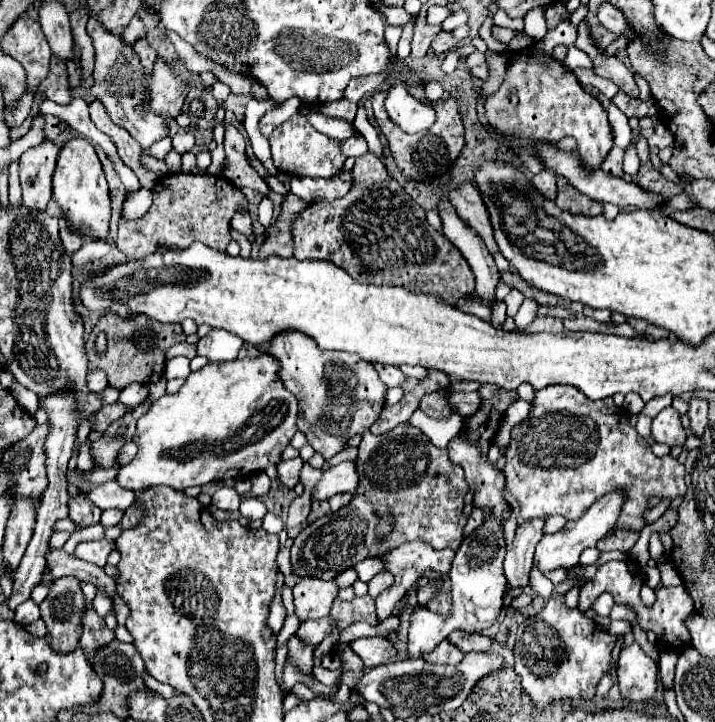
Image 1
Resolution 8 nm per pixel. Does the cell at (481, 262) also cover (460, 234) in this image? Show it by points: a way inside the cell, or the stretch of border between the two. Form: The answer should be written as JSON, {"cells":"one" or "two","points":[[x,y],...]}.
{"cells":"one","points":[[472,248]]}

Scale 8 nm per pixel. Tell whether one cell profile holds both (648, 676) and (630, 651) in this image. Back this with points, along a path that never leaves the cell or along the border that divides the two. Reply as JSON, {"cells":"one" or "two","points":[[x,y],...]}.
{"cells":"one","points":[[649,674]]}

